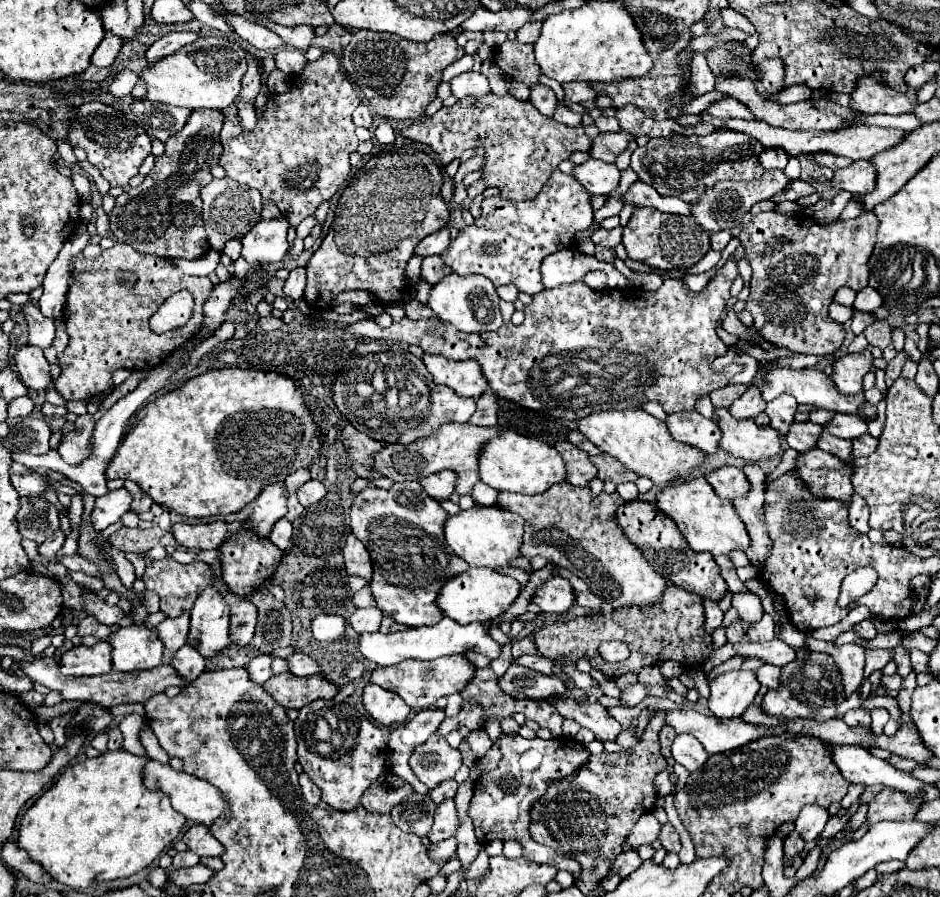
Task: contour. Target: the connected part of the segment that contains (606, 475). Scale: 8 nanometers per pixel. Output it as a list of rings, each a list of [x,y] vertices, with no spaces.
[[[597,454],[597,456],[591,456],[591,462],[593,466],[597,468],[597,478],[599,480],[611,480],[615,484],[621,484],[621,482],[635,482],[637,480],[637,474],[629,472],[627,468],[621,466],[621,462],[617,462],[613,456],[609,454]]]

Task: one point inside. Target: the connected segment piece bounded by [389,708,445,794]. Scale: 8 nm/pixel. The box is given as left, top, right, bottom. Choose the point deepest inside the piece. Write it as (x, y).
(402, 742)

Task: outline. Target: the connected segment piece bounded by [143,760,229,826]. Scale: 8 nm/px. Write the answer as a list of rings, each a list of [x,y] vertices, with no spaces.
[[[147,760],[145,768],[143,768],[143,780],[145,780],[145,786],[155,792],[155,790],[161,790],[163,794],[167,794],[171,798],[171,804],[177,812],[181,812],[187,820],[193,820],[197,824],[205,824],[205,826],[211,826],[217,816],[221,816],[229,806],[225,802],[225,798],[219,794],[219,790],[215,786],[211,786],[209,782],[197,778],[197,776],[191,776],[187,772],[177,772],[173,770],[169,764],[161,764],[161,762],[155,762],[155,760]]]

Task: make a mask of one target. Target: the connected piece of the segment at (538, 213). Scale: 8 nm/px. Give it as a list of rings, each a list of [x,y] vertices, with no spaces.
[[[555,170],[545,188],[541,190],[541,194],[537,196],[537,200],[533,202],[511,202],[501,196],[485,198],[481,202],[481,216],[471,226],[467,226],[467,232],[461,232],[455,240],[451,240],[449,248],[441,254],[441,260],[459,276],[483,274],[493,282],[495,288],[503,284],[513,284],[517,286],[519,292],[533,296],[545,290],[545,286],[541,284],[541,270],[539,270],[543,258],[547,258],[555,250],[571,248],[575,234],[587,230],[591,224],[593,224],[591,194],[583,190],[583,186],[575,178]]]

